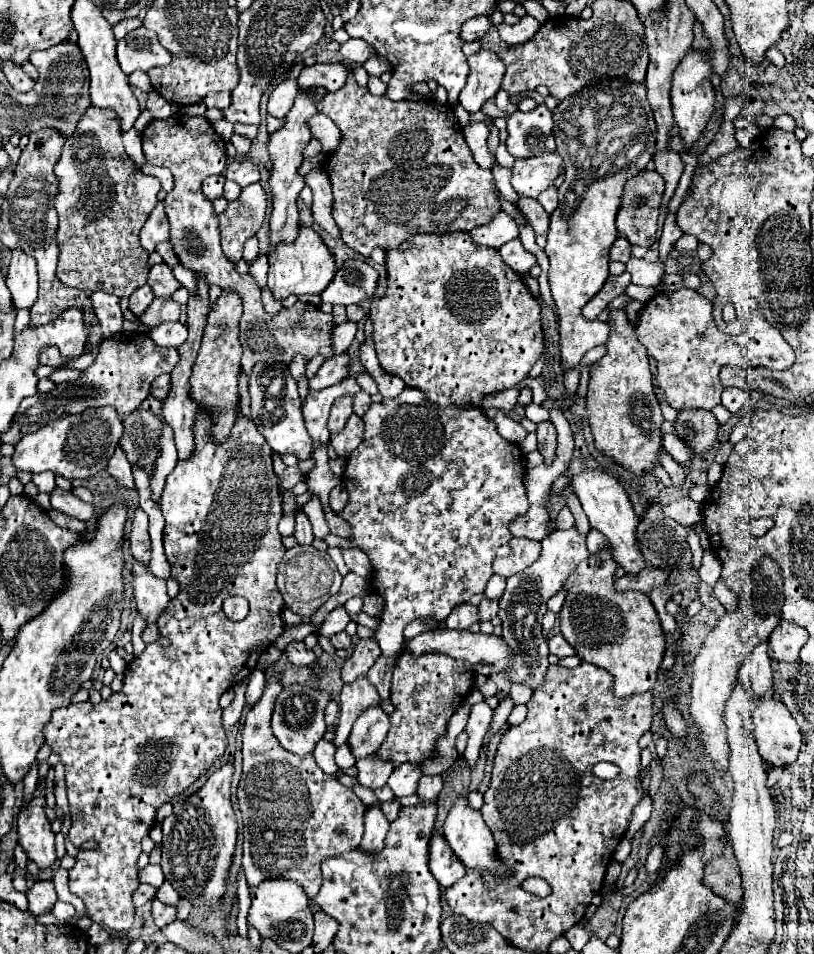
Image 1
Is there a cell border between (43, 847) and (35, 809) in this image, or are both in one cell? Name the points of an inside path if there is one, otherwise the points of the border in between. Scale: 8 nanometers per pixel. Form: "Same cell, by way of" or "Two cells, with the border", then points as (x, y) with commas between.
Same cell, by way of (38, 829)

